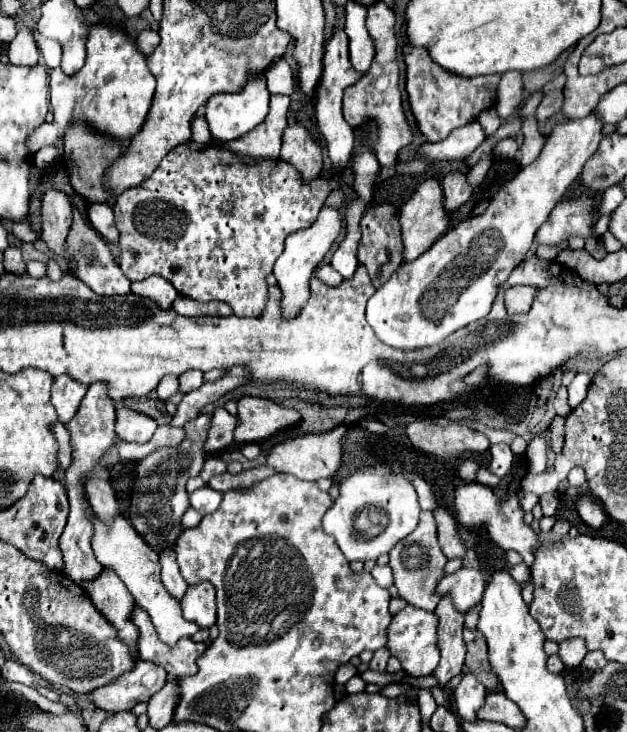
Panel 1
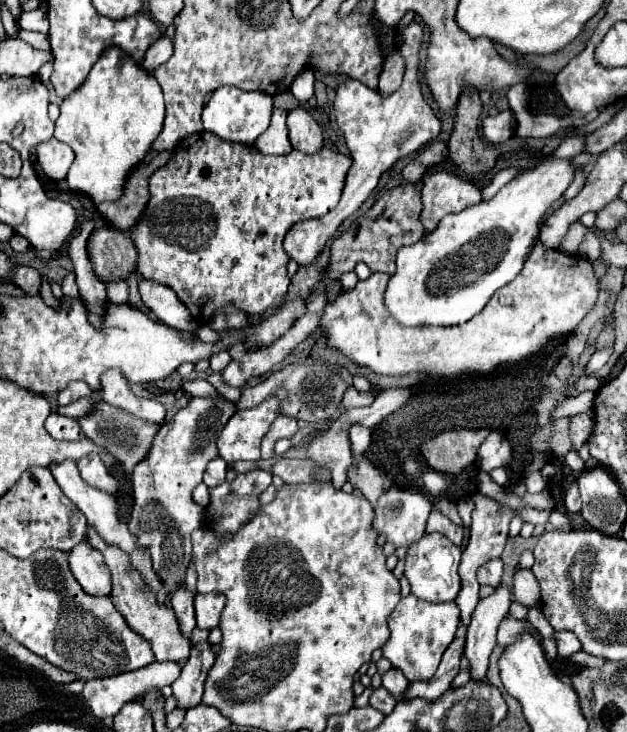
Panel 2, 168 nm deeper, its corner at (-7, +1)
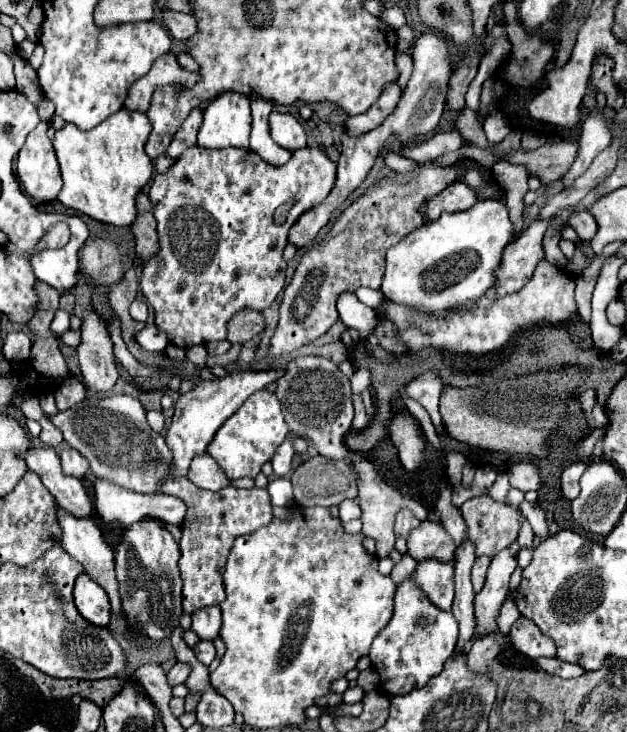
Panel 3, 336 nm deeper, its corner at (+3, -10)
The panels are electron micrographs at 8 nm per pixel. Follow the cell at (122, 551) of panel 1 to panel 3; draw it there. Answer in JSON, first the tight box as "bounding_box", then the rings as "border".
{"bounding_box":[23,444,93,518],"border":[[[31,444],[31,448],[23,454],[29,470],[37,472],[41,476],[41,482],[47,486],[47,490],[55,496],[57,504],[61,508],[67,508],[71,514],[89,518],[93,514],[93,502],[87,496],[85,486],[79,478],[67,476],[61,470],[61,460],[49,446],[37,446]]]}

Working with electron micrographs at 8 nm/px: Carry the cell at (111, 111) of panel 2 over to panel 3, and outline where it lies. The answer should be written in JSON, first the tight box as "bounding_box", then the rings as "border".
{"bounding_box":[53,108,153,228],"border":[[[125,108],[87,132],[79,132],[75,124],[67,124],[63,130],[57,130],[53,148],[59,156],[63,176],[59,202],[91,216],[93,220],[123,228],[131,226],[137,218],[135,198],[153,176],[153,160],[143,148],[149,132],[151,122],[147,114]]]}

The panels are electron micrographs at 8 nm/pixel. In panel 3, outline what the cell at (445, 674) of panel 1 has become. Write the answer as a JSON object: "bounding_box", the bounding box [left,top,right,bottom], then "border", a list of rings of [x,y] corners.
{"bounding_box":[461,496,521,558],"border":[[[489,496],[467,500],[461,506],[461,516],[465,516],[477,556],[493,558],[499,550],[513,544],[521,530],[521,514]]]}

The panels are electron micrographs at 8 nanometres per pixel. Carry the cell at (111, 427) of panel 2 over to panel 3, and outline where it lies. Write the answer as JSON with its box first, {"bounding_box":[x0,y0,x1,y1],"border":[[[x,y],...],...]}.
{"bounding_box":[49,394,273,614],"border":[[[113,394],[113,396],[101,396],[101,398],[87,398],[81,404],[75,404],[73,408],[63,410],[49,418],[53,418],[53,424],[63,432],[65,442],[89,460],[89,466],[97,478],[113,480],[117,484],[123,484],[129,490],[143,492],[143,494],[177,496],[185,502],[187,514],[185,514],[185,520],[181,522],[181,540],[179,540],[179,548],[181,548],[179,570],[183,578],[183,612],[193,614],[199,608],[221,604],[221,600],[225,600],[223,572],[225,572],[225,560],[229,558],[229,548],[233,548],[233,540],[237,536],[253,532],[269,524],[269,520],[273,520],[273,512],[271,512],[273,506],[271,506],[269,492],[263,488],[245,490],[245,488],[233,488],[233,486],[227,486],[221,492],[205,492],[205,490],[199,490],[195,484],[191,484],[185,476],[169,476],[169,464],[173,460],[173,452],[169,452],[169,446],[165,444],[161,434],[155,434],[149,428],[145,420],[145,408],[133,396]]]}

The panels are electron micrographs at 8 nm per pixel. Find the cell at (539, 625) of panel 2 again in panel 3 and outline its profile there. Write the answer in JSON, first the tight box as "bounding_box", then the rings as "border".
{"bounding_box":[497,598,521,634],"border":[[[507,598],[507,602],[503,604],[503,608],[499,608],[499,616],[497,616],[497,628],[501,634],[509,634],[511,626],[515,624],[515,620],[521,618],[517,606],[513,604],[511,598]]]}

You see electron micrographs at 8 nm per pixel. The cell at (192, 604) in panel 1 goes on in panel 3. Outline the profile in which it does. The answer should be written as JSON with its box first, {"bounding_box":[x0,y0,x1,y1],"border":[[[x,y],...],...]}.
{"bounding_box":[191,606,221,640],"border":[[[209,606],[201,608],[193,614],[193,626],[191,630],[201,638],[201,640],[215,640],[221,632],[221,610],[219,606]]]}

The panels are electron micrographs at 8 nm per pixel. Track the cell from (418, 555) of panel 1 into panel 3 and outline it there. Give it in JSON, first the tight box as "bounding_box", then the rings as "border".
{"bounding_box":[415,560,455,610],"border":[[[439,560],[417,562],[415,582],[423,588],[423,592],[429,596],[433,604],[437,604],[441,610],[451,610],[453,596],[455,596],[451,564],[443,564]]]}

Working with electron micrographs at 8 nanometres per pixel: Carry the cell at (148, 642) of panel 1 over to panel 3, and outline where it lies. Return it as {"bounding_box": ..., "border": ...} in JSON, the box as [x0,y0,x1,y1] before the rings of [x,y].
{"bounding_box":[57,506,121,616],"border":[[[57,506],[57,522],[61,528],[61,548],[71,554],[75,560],[79,560],[85,568],[85,572],[97,582],[101,584],[101,588],[105,588],[109,602],[111,602],[111,610],[113,616],[121,616],[121,598],[119,598],[119,590],[117,590],[117,580],[115,580],[115,560],[113,560],[113,550],[105,544],[101,530],[97,526],[97,522],[93,518],[77,518],[71,512],[63,510],[61,506]]]}

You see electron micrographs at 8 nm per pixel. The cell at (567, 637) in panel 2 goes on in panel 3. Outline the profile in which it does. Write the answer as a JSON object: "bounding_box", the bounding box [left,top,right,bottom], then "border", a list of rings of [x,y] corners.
{"bounding_box":[509,618,555,658],"border":[[[519,618],[509,632],[509,640],[515,650],[525,654],[527,658],[553,658],[555,656],[555,644],[547,636],[541,636],[537,626],[531,620]]]}

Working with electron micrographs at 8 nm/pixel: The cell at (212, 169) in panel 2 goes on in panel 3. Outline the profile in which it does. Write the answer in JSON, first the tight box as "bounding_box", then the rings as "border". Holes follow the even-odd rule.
{"bounding_box":[141,146,337,348],"border":[[[193,146],[165,174],[153,178],[149,198],[157,220],[161,254],[143,266],[141,290],[149,306],[153,306],[155,324],[167,334],[173,346],[185,348],[225,340],[227,322],[235,312],[243,308],[265,310],[271,306],[285,286],[287,262],[283,260],[283,248],[287,246],[289,228],[303,212],[317,206],[331,192],[335,174],[337,164],[317,148],[295,150],[287,164],[273,166],[249,148],[207,150]],[[289,198],[297,198],[297,204],[291,208],[285,224],[273,224],[273,212]]]}

